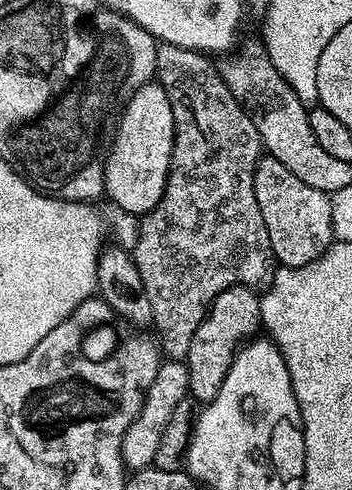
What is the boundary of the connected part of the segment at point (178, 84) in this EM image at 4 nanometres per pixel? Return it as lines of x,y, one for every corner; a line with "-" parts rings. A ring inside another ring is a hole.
158,43
157,53
155,54
155,66
157,67
155,80
156,83
163,86
173,111
173,153
171,154
171,166
167,174
163,198
159,198
157,205
150,212
140,217
137,242
131,249
131,255
139,270
139,278
143,278
143,290
147,290
147,298
151,298
152,327
157,328
158,333
156,332
156,335
159,337
159,347
170,360
185,360
188,357
191,338
195,338
195,330
199,330
199,326
204,322
205,316
209,312
210,304
220,292
230,288
233,284
257,286
261,279
263,279
262,281
266,279
267,273
270,271
269,264
271,265
273,260
273,252
269,248
269,239
267,238
267,226
263,226
263,214
259,214
259,202
255,202
255,186
253,185
257,161
263,155
261,135
252,115
233,97
231,90
226,86
218,65
212,64
209,60
212,59
206,53
174,44

